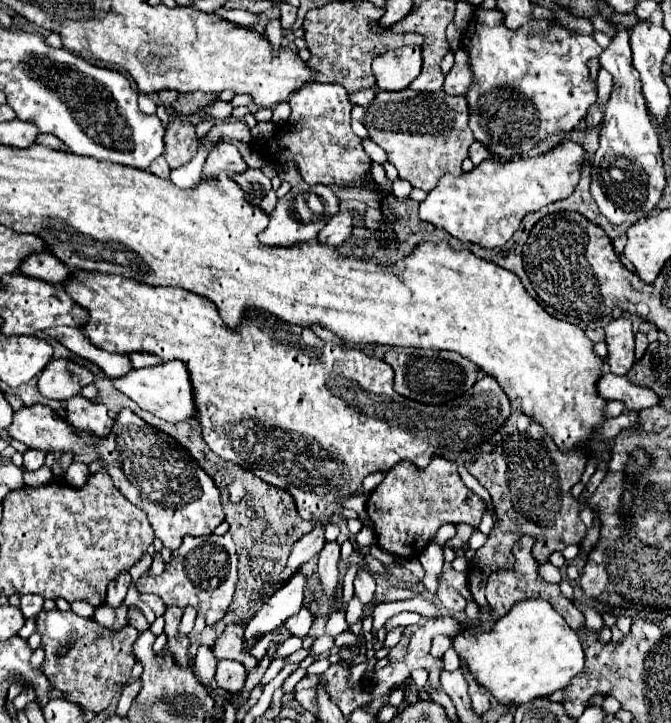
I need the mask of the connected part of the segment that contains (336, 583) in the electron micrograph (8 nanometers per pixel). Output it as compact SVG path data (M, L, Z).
M325 542L323 550L319 552L319 578L321 578L325 594L331 600L341 590L341 578L339 578L337 562L339 562L339 544L337 542Z

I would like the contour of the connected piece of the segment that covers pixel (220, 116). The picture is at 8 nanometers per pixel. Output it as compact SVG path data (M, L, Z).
M217 101L213 105L204 108L199 112L199 117L212 117L218 120L225 120L233 111L233 107L230 102Z

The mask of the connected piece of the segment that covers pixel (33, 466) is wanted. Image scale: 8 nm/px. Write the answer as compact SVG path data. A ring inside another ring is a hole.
M29 448L29 450L23 452L23 466L25 466L25 470L37 470L37 468L43 466L43 462L45 462L45 452L43 450Z

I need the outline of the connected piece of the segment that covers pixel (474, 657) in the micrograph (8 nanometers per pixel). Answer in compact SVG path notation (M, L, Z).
M521 600L513 604L513 608L497 620L497 624L489 632L477 632L473 628L459 632L453 638L453 648L459 654L459 658L465 662L465 668L473 674L475 682L483 686L495 700L503 706L521 706L535 698L543 698L553 694L555 690L563 690L569 680L573 680L581 670L585 662L585 654L579 642L579 636L565 624L565 620L553 610L553 606L545 600Z

